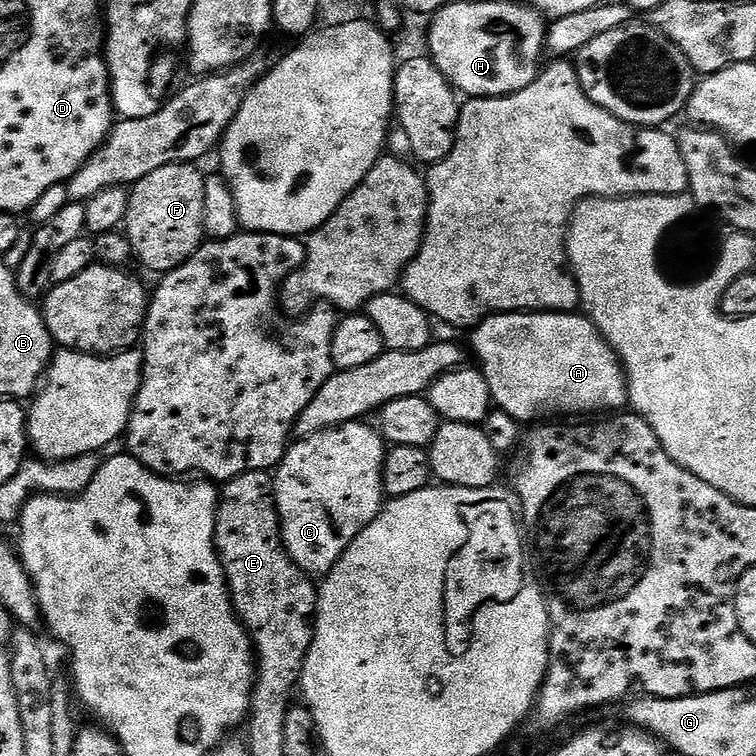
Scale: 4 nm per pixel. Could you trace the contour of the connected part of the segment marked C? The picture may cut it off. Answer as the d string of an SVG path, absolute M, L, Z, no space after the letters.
M368 422L339 424L337 428L327 428L324 432L297 439L289 447L288 451L285 452L282 462L274 472L274 495L276 497L276 513L280 515L280 537L284 539L284 549L288 552L288 556L307 576L313 578L327 576L330 569L342 558L342 554L350 546L350 542L354 542L354 538L358 534L362 534L362 530L366 530L366 526L370 526L370 522L374 522L374 518L378 518L381 508L386 503L386 493L384 491L385 455L386 441L384 437L380 435L379 431L373 425L371 428Z

